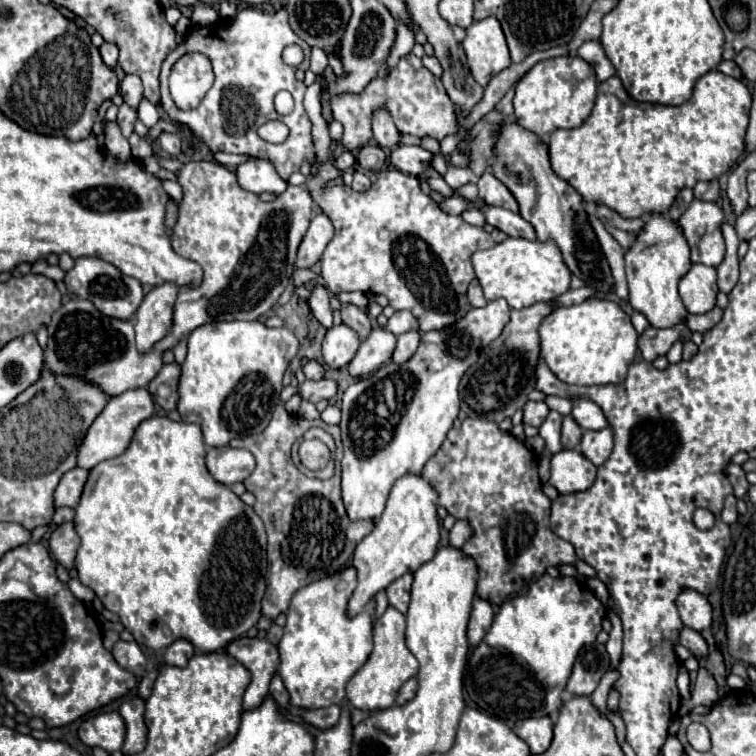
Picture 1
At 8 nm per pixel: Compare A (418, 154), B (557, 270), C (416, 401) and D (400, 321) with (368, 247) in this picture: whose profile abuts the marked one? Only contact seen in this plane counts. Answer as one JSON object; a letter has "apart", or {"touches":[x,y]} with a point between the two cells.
{"A":{"touches":[403,172]},"B":{"touches":[472,255]},"C":{"touches":[450,325]},"D":{"touches":[412,314]}}

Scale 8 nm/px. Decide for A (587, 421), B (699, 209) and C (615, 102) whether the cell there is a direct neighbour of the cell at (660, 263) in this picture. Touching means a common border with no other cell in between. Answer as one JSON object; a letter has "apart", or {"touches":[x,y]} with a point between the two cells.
{"A":"apart","B":{"touches":[686,240]},"C":{"touches":[655,212]}}

